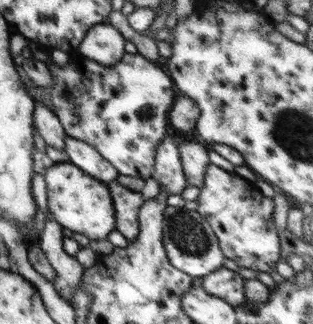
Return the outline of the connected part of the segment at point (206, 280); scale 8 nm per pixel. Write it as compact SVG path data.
M222 266L202 277L201 288L207 294L237 307L247 301L243 280L236 271Z

